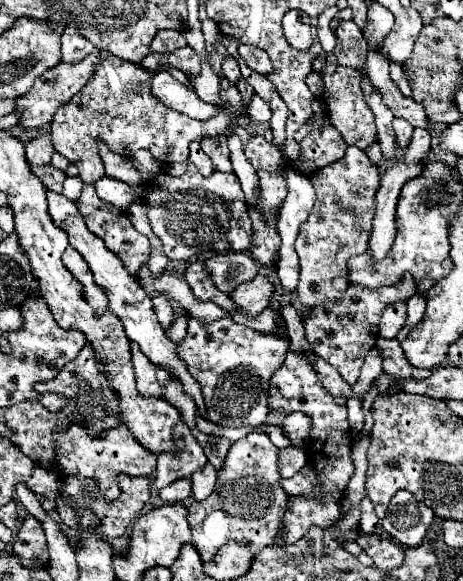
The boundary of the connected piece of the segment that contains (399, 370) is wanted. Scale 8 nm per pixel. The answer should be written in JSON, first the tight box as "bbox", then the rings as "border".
{"bbox":[376,338,432,380],"border":[[[380,338],[376,342],[376,348],[380,350],[382,356],[382,368],[386,376],[400,376],[402,378],[414,378],[414,380],[424,380],[432,374],[432,370],[418,370],[406,362],[406,356],[402,352],[402,346],[394,340]]]}

